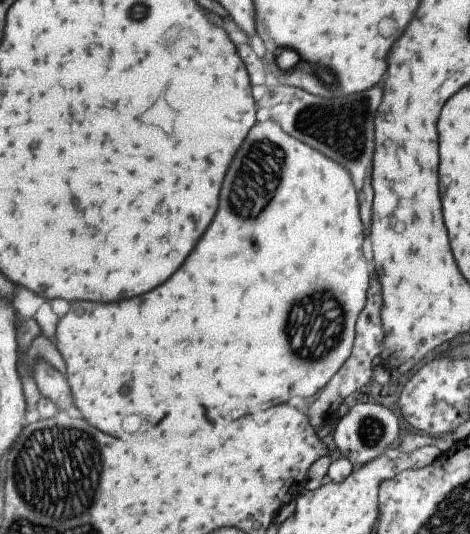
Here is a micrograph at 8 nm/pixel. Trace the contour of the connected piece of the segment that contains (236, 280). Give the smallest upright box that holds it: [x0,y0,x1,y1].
[54,120,372,468]

